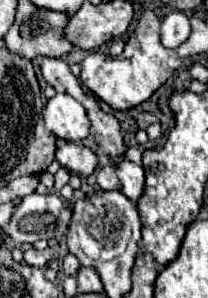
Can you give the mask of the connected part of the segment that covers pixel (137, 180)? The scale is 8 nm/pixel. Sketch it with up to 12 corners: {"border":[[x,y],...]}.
{"border":[[130,160],[116,164],[120,192],[136,202],[144,190],[144,170]]}

